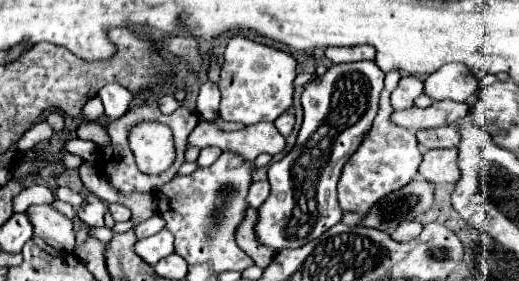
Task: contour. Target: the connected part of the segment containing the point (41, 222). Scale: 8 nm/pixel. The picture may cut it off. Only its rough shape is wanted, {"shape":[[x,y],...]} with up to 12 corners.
{"shape":[[51,204],[27,208],[33,234],[71,252],[73,222]]}

